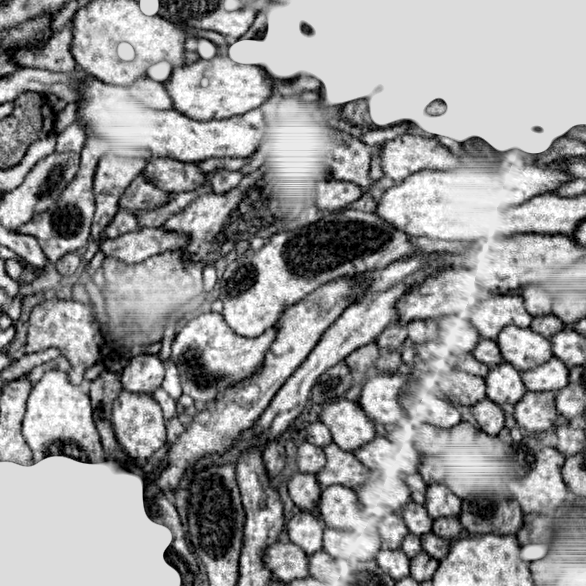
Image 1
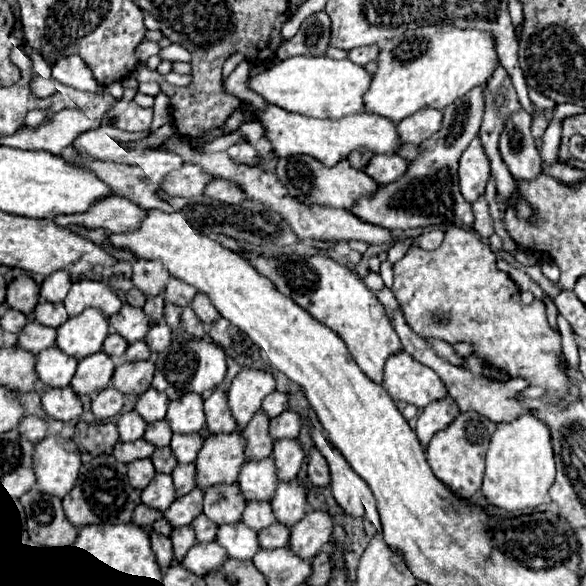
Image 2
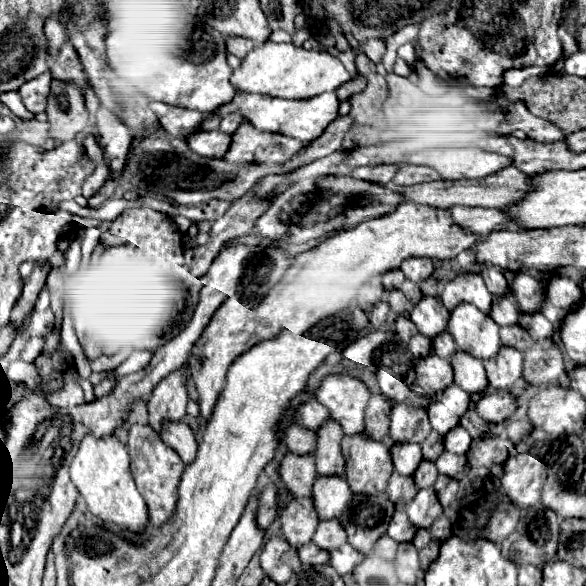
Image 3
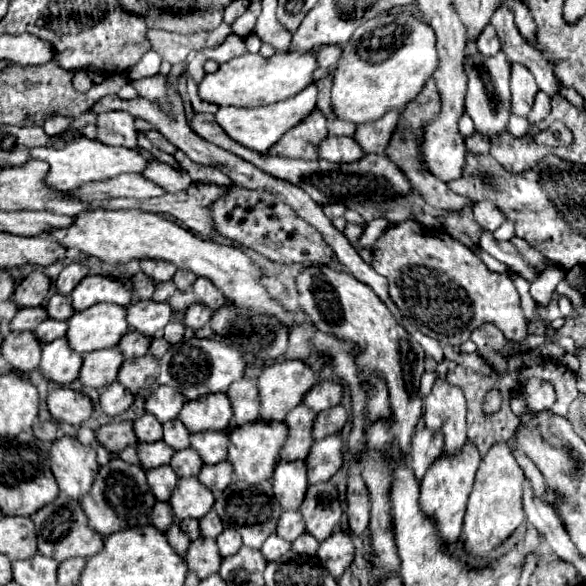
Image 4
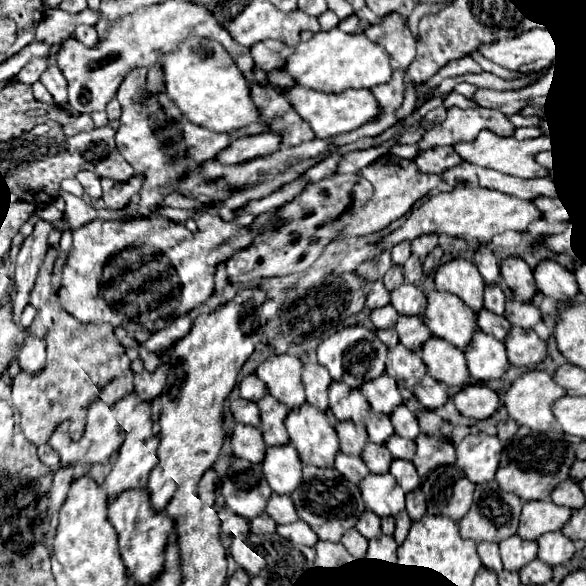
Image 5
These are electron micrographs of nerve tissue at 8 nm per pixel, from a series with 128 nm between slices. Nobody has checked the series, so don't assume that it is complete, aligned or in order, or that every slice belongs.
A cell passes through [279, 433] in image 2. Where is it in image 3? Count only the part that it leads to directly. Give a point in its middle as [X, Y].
[303, 442]

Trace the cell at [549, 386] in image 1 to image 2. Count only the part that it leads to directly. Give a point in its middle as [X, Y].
[55, 370]

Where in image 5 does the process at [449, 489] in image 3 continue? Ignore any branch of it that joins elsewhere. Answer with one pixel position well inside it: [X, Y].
[404, 472]

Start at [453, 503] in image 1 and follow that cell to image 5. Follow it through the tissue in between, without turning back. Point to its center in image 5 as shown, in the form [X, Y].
[383, 494]

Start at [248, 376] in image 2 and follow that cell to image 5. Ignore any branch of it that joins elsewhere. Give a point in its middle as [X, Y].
[284, 378]

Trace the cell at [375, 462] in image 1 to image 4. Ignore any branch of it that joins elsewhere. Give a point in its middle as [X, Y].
[242, 396]

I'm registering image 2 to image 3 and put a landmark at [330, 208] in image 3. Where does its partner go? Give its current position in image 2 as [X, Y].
[251, 231]

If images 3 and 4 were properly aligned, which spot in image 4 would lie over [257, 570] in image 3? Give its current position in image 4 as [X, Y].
[348, 565]

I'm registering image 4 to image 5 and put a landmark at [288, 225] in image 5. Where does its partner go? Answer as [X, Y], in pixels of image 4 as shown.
[295, 227]

